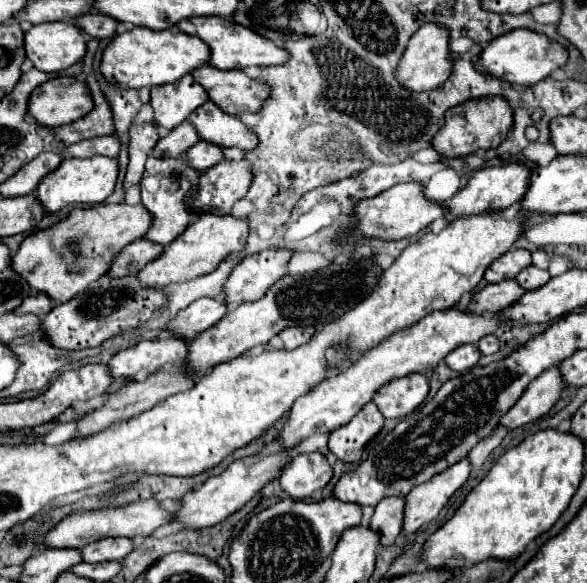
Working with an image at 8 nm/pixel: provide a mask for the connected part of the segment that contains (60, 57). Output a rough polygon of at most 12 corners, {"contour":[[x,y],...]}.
{"contour":[[72,21],[24,33],[36,69],[58,73],[86,55]]}

